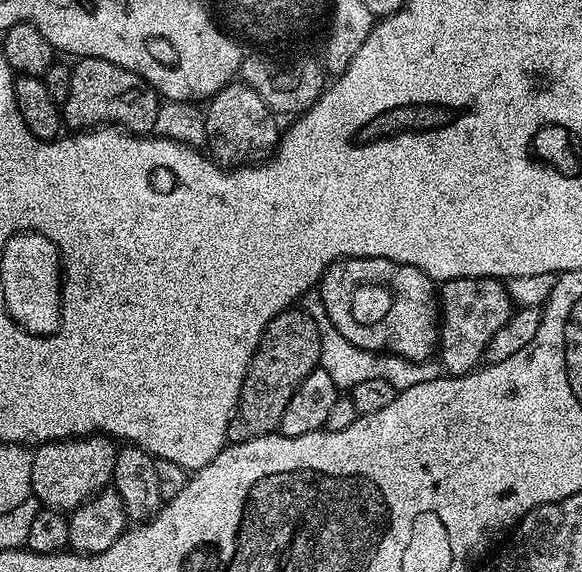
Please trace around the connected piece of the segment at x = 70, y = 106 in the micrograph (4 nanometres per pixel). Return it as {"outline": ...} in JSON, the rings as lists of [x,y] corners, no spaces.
{"outline":[[[98,57],[77,58],[71,68],[70,93],[62,104],[62,123],[65,128],[79,133],[115,125],[130,135],[148,137],[153,134],[162,99],[154,88],[142,86],[139,75],[130,69],[122,69],[122,65],[114,65],[114,61]]]}

